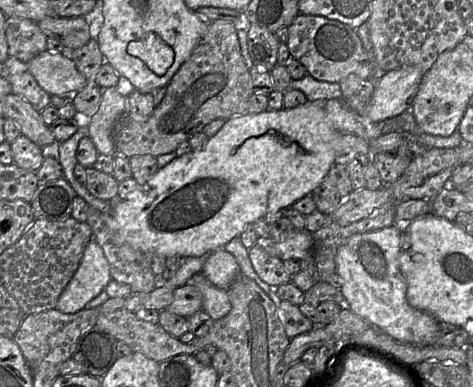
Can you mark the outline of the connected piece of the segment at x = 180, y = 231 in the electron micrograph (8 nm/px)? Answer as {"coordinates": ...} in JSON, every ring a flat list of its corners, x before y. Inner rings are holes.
{"coordinates":[[321,100,307,101,305,104,293,109,266,110,261,113,247,113,228,119,221,129,208,139,203,149,177,156,173,161,159,168,146,184,142,186,141,190,129,193,126,199,119,200,118,198,111,211,111,229,114,235,123,239,124,243,144,254,157,253,166,258,170,256,199,257,208,255,210,252,223,247,233,238,240,236,248,224,264,220,264,217,269,213,291,208,294,202,311,194,320,185,334,163,336,153,333,147,333,139,337,133,340,132,334,129,332,123,326,117,323,101]]}

